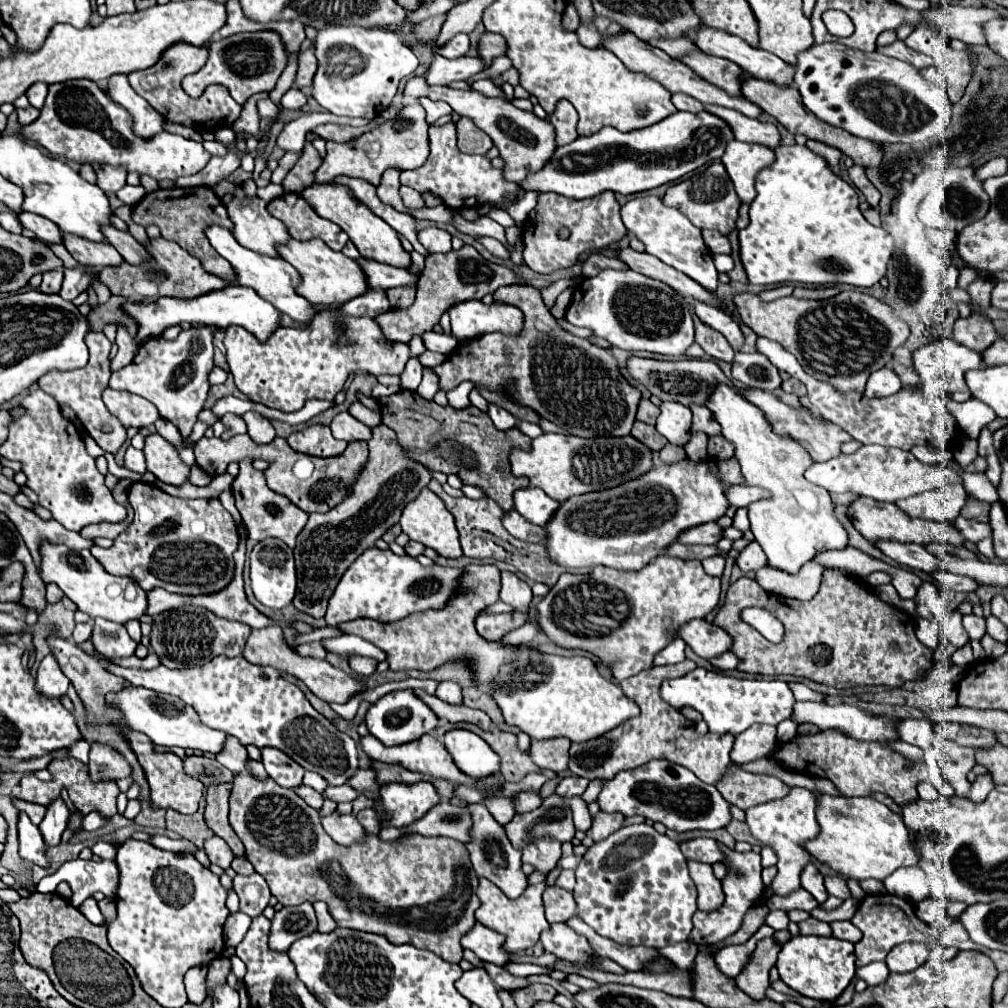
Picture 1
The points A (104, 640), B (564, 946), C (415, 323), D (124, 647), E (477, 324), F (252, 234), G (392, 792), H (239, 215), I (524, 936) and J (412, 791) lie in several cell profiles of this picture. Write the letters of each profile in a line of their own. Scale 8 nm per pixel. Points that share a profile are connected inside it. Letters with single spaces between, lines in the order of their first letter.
A D
B
C
E
F H
G J
I

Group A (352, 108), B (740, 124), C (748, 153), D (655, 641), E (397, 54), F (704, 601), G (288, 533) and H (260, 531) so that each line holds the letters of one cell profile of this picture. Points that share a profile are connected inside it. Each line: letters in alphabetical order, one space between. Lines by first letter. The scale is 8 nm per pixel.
A E
B
C
D F
G H

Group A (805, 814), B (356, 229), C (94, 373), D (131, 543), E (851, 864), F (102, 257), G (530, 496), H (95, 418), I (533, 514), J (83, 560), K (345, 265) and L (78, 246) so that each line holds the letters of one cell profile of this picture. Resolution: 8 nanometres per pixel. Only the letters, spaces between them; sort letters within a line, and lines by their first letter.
A
B
C H
D
E
F L
G I
J
K

